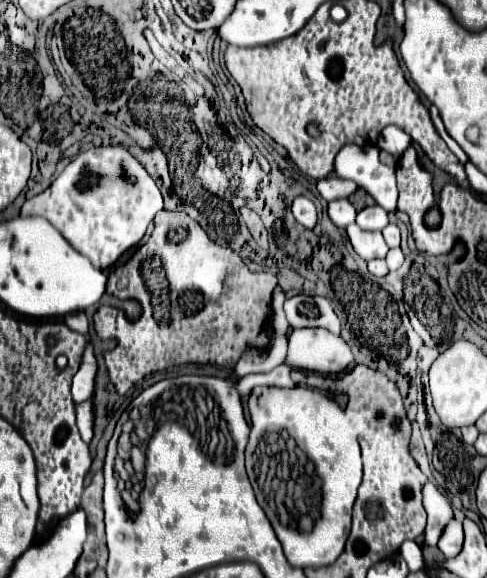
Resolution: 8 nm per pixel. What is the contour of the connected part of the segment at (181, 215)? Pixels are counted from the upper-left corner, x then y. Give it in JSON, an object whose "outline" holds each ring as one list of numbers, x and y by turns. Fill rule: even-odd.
{"outline":[[160,210,154,218,150,240,138,252,158,254,170,284,170,324,166,334,152,334,152,322,132,322,112,306,100,306,94,314,98,338,116,338,118,346,104,352,110,382,124,396,144,376,176,366,180,362,216,364,230,368,246,346,262,348,268,344,264,324,270,316,270,296,276,276,270,272,250,272,234,250,214,244,202,226,186,212]]}

